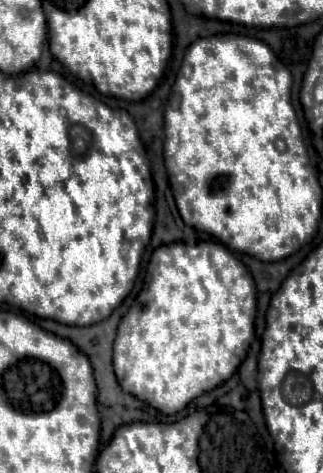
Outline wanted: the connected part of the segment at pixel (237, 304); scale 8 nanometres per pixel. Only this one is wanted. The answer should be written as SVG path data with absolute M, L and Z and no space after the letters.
M200 241L194 245L188 245L183 242L173 242L170 244L163 244L159 246L151 260L149 260L149 266L147 266L147 272L145 274L145 284L143 289L139 293L139 296L135 298L131 310L127 312L127 316L121 320L119 324L119 330L117 330L117 336L115 336L115 342L113 342L113 368L115 368L115 376L121 384L121 388L133 396L137 396L139 400L145 400L147 404L151 404L153 408L165 412L165 414L175 414L179 410L183 410L193 398L201 396L203 392L207 390L213 390L215 386L223 384L225 380L231 378L231 374L235 372L235 368L245 360L247 356L247 348L251 344L251 338L253 338L253 322L255 322L255 304L257 304L257 294L255 294L255 284L253 284L253 278L249 274L249 270L239 264L239 260L219 242L212 241Z

